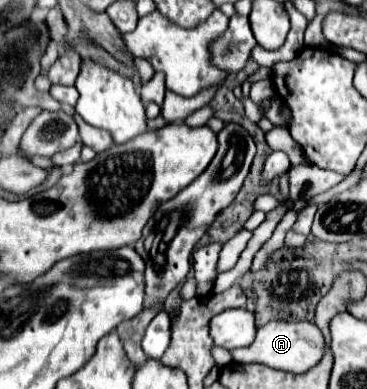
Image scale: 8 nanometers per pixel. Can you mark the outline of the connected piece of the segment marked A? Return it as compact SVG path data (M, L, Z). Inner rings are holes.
M270 321L258 329L258 335L250 347L232 351L236 363L264 363L274 369L290 373L306 373L324 355L324 339L320 329L312 321Z

